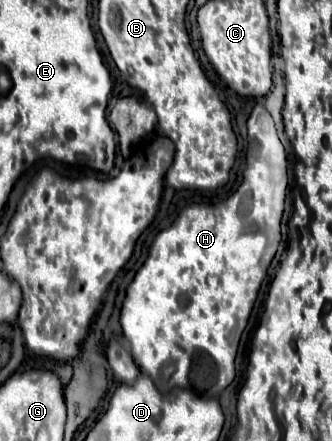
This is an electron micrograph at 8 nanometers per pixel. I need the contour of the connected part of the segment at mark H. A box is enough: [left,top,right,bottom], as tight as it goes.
[120,104,288,398]

